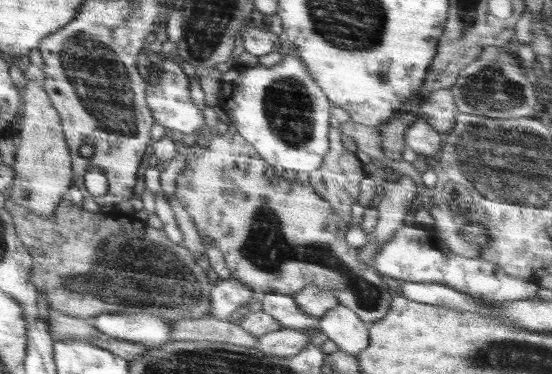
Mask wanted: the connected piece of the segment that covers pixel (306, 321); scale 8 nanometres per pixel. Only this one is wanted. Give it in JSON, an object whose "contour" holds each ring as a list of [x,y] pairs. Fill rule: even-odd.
{"contour":[[[278,292],[266,293],[261,300],[262,311],[277,320],[283,327],[306,329],[318,327],[321,316],[312,316],[301,309],[292,295]]]}

